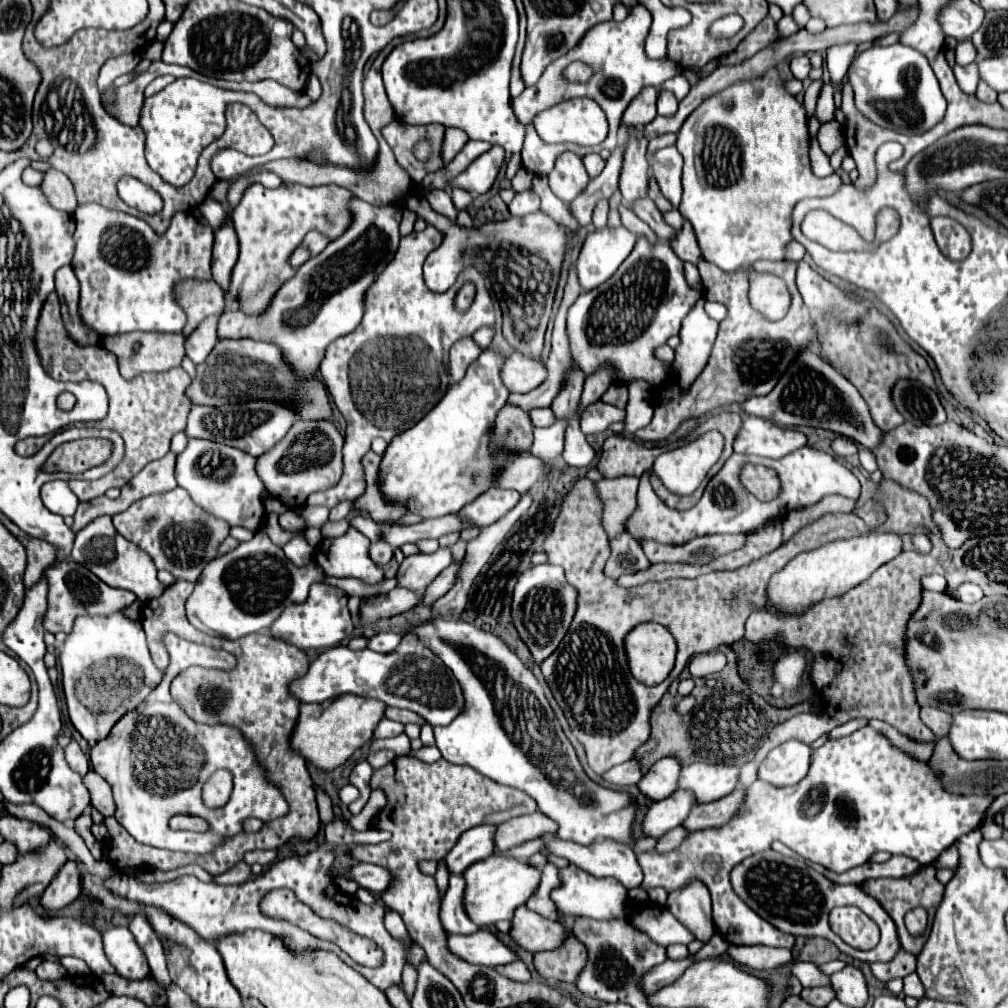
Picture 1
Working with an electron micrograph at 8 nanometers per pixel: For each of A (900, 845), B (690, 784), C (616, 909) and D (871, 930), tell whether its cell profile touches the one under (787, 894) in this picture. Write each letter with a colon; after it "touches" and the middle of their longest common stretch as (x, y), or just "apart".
A: touches (746, 903)
B: apart
C: apart
D: touches (841, 937)

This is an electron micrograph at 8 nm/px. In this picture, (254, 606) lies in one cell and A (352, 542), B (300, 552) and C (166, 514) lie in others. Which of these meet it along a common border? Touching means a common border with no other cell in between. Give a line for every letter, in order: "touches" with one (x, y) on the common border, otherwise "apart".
A: touches (320, 567)
B: touches (292, 561)
C: touches (204, 567)

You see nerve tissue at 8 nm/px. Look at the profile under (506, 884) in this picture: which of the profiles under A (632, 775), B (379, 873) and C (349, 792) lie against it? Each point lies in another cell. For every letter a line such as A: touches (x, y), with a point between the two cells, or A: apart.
A: apart
B: apart
C: apart

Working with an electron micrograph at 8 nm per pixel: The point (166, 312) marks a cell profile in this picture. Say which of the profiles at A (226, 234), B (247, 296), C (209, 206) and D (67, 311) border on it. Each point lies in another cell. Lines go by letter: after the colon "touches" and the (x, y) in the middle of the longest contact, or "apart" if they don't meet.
A: touches (211, 256)
B: apart
C: touches (208, 225)
D: touches (78, 304)

